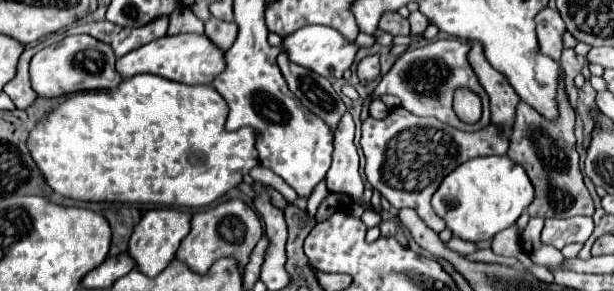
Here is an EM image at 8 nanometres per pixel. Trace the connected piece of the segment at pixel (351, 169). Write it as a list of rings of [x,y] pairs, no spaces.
[[[345,114],[335,132],[335,152],[333,164],[327,172],[327,188],[337,194],[345,194],[353,204],[359,204],[363,210],[373,210],[369,204],[361,200],[365,190],[363,179],[359,173],[359,154],[353,144],[355,124],[351,114]]]

